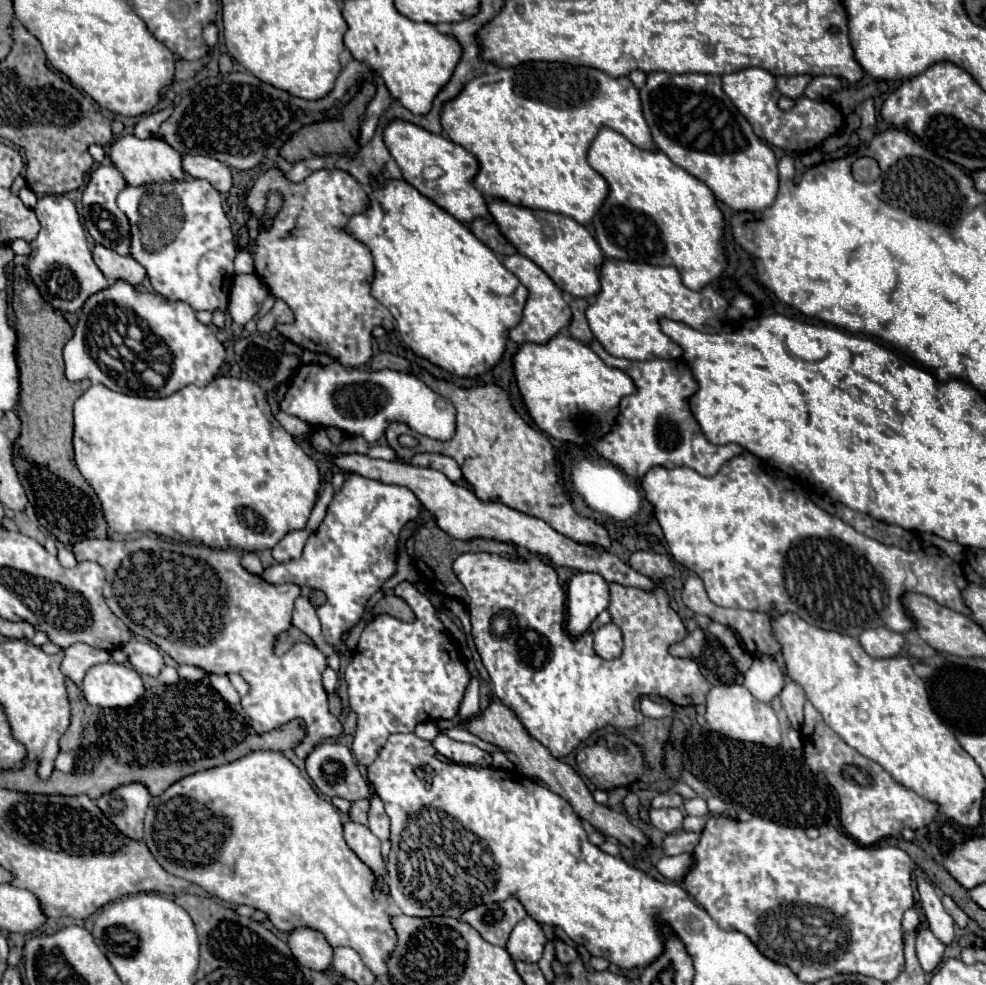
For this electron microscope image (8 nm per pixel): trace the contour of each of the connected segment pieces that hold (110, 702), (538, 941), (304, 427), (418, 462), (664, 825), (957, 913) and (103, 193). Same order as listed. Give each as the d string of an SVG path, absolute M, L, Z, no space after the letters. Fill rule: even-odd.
M111 662L91 668L83 680L81 692L91 706L129 708L145 694L145 686L131 666Z
M525 916L511 932L511 938L507 942L507 950L513 960L523 962L539 962L545 948L545 934L531 916Z
M280 411L275 416L276 420L294 437L298 436L299 434L308 434L310 432L309 424L299 420L294 416L290 416L285 414L284 412Z
M415 454L411 458L413 466L425 466L425 468L435 468L439 472L443 472L451 482L459 482L463 478L459 464L443 454Z
M679 808L649 810L649 818L651 818L651 824L665 834L679 832L681 826L683 826L683 812Z
M943 896L943 906L945 906L945 910L947 910L947 914L955 920L955 924L959 926L959 928L965 928L967 926L967 920L969 920L969 916L953 902L953 898L951 896Z
M101 164L91 172L89 182L83 190L83 218L85 218L87 232L91 234L91 238L97 244L115 250L119 256L129 256L131 254L131 226L129 226L127 216L117 206L117 194L125 186L127 186L127 182L115 166Z

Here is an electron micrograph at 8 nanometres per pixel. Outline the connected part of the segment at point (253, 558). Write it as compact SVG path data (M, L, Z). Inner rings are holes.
M245 552L243 558L241 558L241 564L243 564L243 568L247 568L251 574L261 574L261 572L263 572L261 560L259 560L257 554L253 554L253 552Z

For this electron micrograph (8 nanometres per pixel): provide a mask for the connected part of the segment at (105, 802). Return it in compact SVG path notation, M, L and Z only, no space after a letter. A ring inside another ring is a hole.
M131 782L123 784L97 800L97 806L105 816L127 836L141 840L143 838L143 818L151 794L145 784Z

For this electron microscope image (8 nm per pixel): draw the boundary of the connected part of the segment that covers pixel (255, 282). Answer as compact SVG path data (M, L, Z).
M255 274L235 276L233 290L229 296L229 314L233 322L237 324L249 322L261 310L261 304L267 294L269 294L267 288Z

